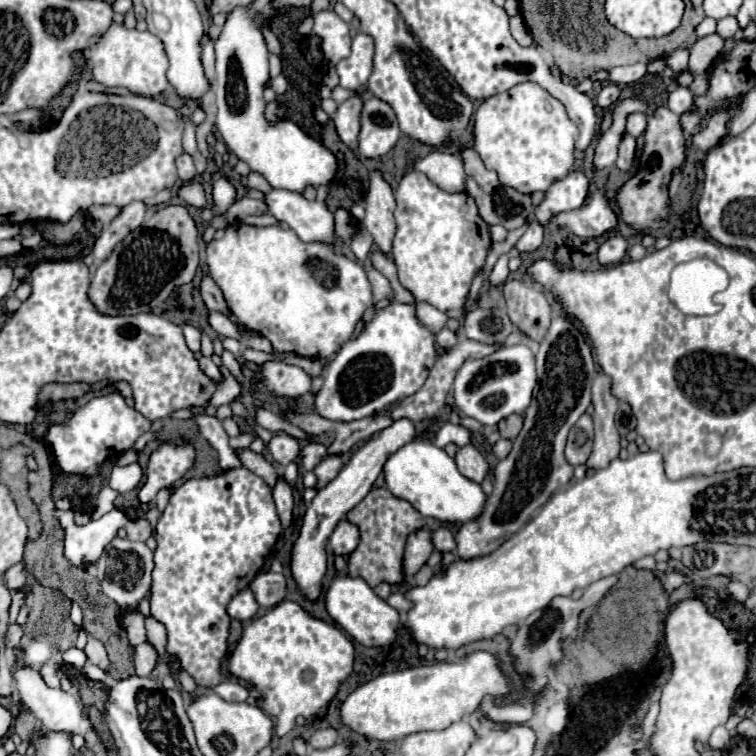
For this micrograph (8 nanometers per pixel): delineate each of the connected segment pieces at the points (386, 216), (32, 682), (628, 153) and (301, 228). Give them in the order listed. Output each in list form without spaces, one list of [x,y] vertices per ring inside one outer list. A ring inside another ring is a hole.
[[[379,170],[371,172],[371,184],[361,199],[350,208],[351,217],[363,224],[373,236],[375,246],[385,254],[391,252],[391,240],[395,234],[395,198],[391,186],[385,182]]]
[[[9,624],[7,626],[7,648],[9,650],[17,650],[17,662],[15,662],[15,688],[21,696],[21,700],[31,708],[31,712],[41,720],[41,724],[47,728],[47,730],[57,730],[57,732],[69,732],[69,734],[79,734],[79,724],[81,724],[81,718],[83,718],[83,710],[81,710],[81,704],[77,700],[75,694],[71,692],[65,692],[61,688],[49,688],[39,670],[35,670],[33,666],[25,664],[23,660],[23,648],[21,648],[21,638],[23,638],[23,630],[25,626],[23,624]]]
[[[623,136],[621,144],[619,144],[619,158],[617,158],[617,168],[627,172],[633,162],[635,162],[635,150],[637,150],[637,142],[633,136]]]
[[[327,188],[317,190],[317,200],[309,202],[297,192],[271,190],[265,194],[269,214],[295,230],[303,242],[335,242],[333,214],[325,206]]]

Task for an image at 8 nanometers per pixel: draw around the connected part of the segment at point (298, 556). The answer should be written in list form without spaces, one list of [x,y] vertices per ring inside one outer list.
[[[395,420],[393,426],[385,428],[379,436],[375,436],[373,440],[369,440],[361,450],[357,450],[353,454],[353,458],[349,460],[349,464],[337,474],[335,480],[331,480],[325,488],[321,488],[317,492],[317,496],[313,498],[313,502],[309,504],[305,518],[303,518],[303,526],[299,532],[299,538],[293,546],[293,560],[291,560],[291,570],[293,570],[293,578],[299,586],[299,590],[315,600],[319,596],[321,590],[321,580],[325,576],[327,570],[327,554],[325,554],[325,546],[327,546],[327,538],[331,536],[331,532],[335,530],[337,522],[341,518],[345,518],[345,514],[357,506],[367,492],[373,488],[373,482],[377,480],[377,476],[381,474],[381,468],[387,460],[387,456],[395,450],[399,450],[403,444],[411,442],[415,436],[415,426],[411,420]]]

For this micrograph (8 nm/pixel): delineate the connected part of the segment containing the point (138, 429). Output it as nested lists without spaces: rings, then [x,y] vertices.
[[[113,390],[109,394],[91,398],[83,408],[77,408],[75,414],[65,424],[51,426],[47,430],[47,442],[53,450],[55,462],[63,472],[93,476],[97,474],[103,460],[129,450],[133,442],[143,432],[149,430],[151,430],[151,420],[145,418],[135,408],[129,408],[121,392]]]

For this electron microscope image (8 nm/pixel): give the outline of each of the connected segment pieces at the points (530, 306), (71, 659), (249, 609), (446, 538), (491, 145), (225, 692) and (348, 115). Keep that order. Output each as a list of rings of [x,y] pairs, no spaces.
[[[507,280],[503,294],[513,324],[533,340],[541,340],[551,320],[551,306],[545,294],[521,280]]]
[[[69,648],[69,650],[63,654],[63,662],[65,662],[65,664],[75,664],[77,668],[83,668],[89,660],[87,660],[85,650],[81,650],[81,648]]]
[[[245,588],[241,592],[237,592],[231,602],[227,604],[227,614],[235,620],[251,620],[259,610],[259,602],[255,600],[255,594],[251,592],[251,588]]]
[[[447,524],[437,528],[433,532],[433,544],[441,552],[453,552],[455,550],[455,534],[453,534],[453,530]]]
[[[521,82],[503,94],[487,98],[475,112],[475,150],[487,168],[499,174],[505,186],[513,186],[523,194],[545,192],[555,178],[567,176],[573,166],[573,150],[577,140],[577,126],[569,120],[563,104],[555,100],[535,82]]]
[[[223,680],[221,684],[217,684],[213,688],[223,700],[229,700],[229,702],[243,702],[247,700],[247,688],[243,688],[239,682],[235,680]]]
[[[355,94],[349,100],[345,100],[333,114],[333,122],[337,126],[339,138],[345,144],[353,144],[359,136],[359,112],[361,110],[363,110],[363,98]]]

